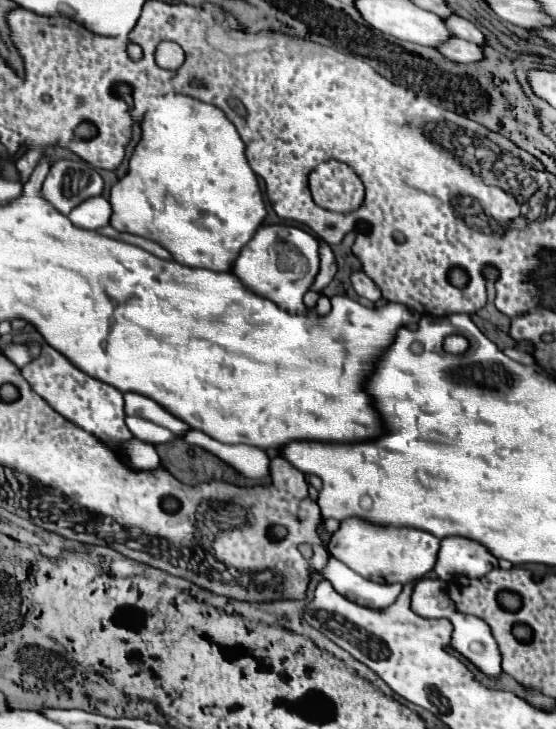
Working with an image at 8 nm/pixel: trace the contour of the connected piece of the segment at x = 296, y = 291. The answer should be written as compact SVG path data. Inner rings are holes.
M249 242L247 246L241 248L239 252L239 258L235 260L235 266L233 266L233 272L237 278L241 278L241 282L255 294L259 296L265 296L265 298L271 298L273 302L277 302L279 306L283 306L285 310L289 312L301 312L305 310L303 306L303 294L307 292L307 286L311 286L313 278L315 278L315 272L305 272L303 276L299 276L295 282L291 282L291 274L289 270L281 270L277 266L277 258L275 256L267 256L263 250L249 250Z

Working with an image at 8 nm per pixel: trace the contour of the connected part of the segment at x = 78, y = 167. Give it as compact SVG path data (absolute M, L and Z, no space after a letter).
M57 160L41 186L43 198L61 214L69 214L71 208L91 196L99 196L101 190L101 176L83 160Z

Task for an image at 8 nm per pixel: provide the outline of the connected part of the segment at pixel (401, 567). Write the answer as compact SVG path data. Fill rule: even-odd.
M349 518L343 520L341 528L331 536L327 550L367 580L375 580L379 584L407 584L433 570L439 552L439 538L417 528L375 526L359 518Z

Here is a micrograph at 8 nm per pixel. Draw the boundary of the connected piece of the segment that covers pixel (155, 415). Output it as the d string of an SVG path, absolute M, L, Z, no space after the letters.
M125 392L123 400L125 400L125 414L127 416L139 416L139 418L151 420L151 422L171 430L173 434L185 434L189 430L187 424L183 424L179 418L175 418L163 406L159 406L157 402L153 402L151 398L147 398L143 394Z

